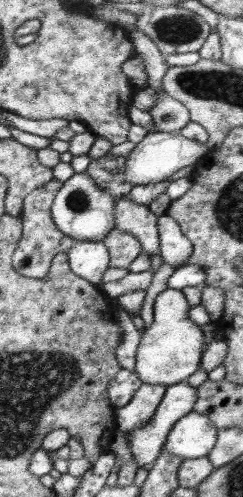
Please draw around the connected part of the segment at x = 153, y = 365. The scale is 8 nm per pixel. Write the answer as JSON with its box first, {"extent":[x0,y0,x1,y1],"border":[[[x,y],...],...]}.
{"extent":[135,288,227,384],"border":[[[167,288],[157,296],[154,304],[154,321],[143,330],[142,338],[136,350],[135,372],[142,383],[177,384],[186,382],[197,369],[211,372],[221,366],[227,355],[227,344],[223,334],[215,328],[213,340],[203,351],[203,330],[189,318],[191,306],[181,290]]]}

